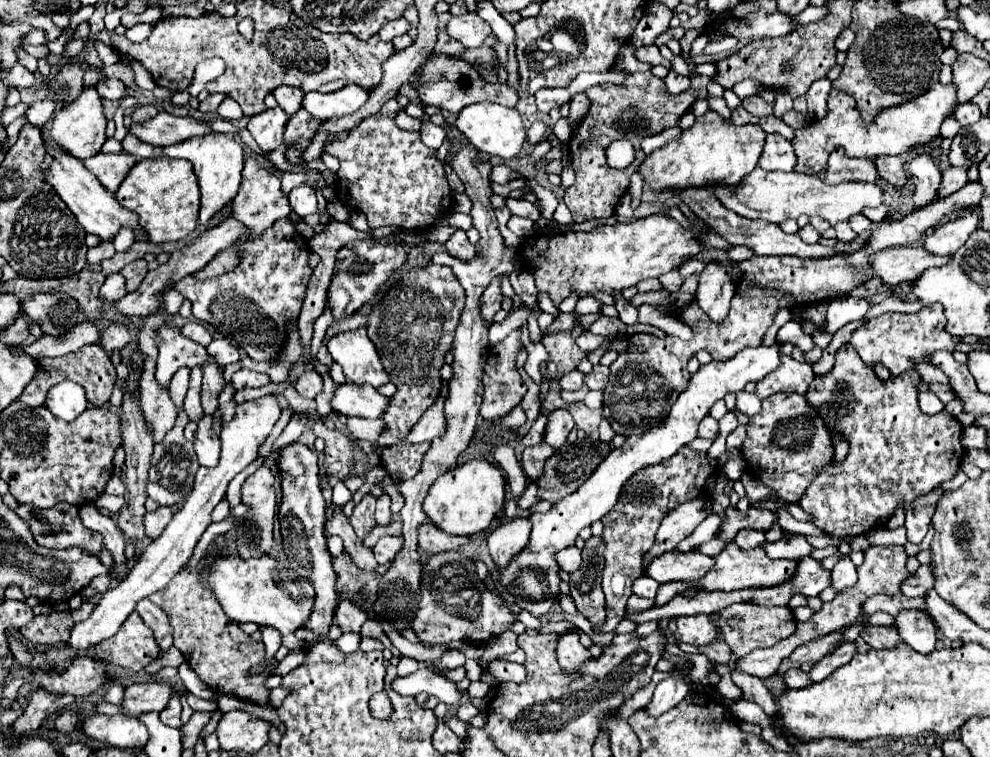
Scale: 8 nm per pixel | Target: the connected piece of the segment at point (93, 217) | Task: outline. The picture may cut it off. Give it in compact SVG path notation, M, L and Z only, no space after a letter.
M47 145L47 151L53 157L53 163L45 171L45 183L49 183L57 191L57 195L65 201L65 205L71 209L71 213L77 217L79 225L87 233L93 233L99 239L109 241L109 239L113 239L117 235L121 225L129 225L133 231L137 231L137 233L141 233L145 237L145 233L141 231L141 227L137 223L137 215L133 211L121 207L117 203L117 199L113 197L113 193L105 191L105 187L101 187L97 177L89 169L85 169L85 165L79 159L73 159L73 155L69 155L67 151L61 151L59 147Z

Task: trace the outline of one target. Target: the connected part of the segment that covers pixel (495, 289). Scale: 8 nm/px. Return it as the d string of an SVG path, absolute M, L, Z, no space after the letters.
M501 277L493 279L493 283L489 283L489 287L485 289L485 293L481 295L481 315L491 321L493 315L501 309L501 299L503 299L503 293L501 293Z

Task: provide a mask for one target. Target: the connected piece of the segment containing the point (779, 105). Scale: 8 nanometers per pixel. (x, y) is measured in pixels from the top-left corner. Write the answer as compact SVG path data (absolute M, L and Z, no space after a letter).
M777 91L777 101L775 101L775 117L781 119L781 115L785 111L793 109L793 99L789 95L789 91Z

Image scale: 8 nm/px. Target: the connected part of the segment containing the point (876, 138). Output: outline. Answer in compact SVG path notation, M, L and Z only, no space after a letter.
M935 83L925 95L909 103L881 109L873 119L873 123L867 125L861 119L855 99L843 91L831 89L827 99L827 115L823 119L809 121L801 129L795 129L795 137L791 141L797 155L795 171L807 175L819 175L821 171L825 171L827 159L837 147L843 147L847 157L875 159L879 155L899 155L915 145L925 145L939 135L939 127L943 119L955 109L955 101L957 101L957 89L951 87L951 83L949 85Z

